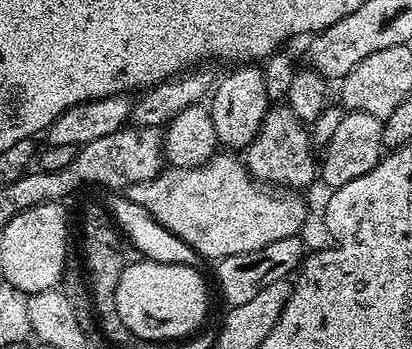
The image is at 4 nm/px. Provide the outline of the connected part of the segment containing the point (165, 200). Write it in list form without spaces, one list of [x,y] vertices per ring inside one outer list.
[[[219,152],[196,168],[170,166],[150,180],[127,186],[124,195],[135,204],[140,204],[156,223],[163,225],[191,246],[203,259],[217,260],[236,256],[240,252],[252,252],[272,244],[272,240],[284,240],[301,235],[306,222],[306,202],[301,193],[285,188],[267,188],[255,182],[241,157],[230,152]]]

